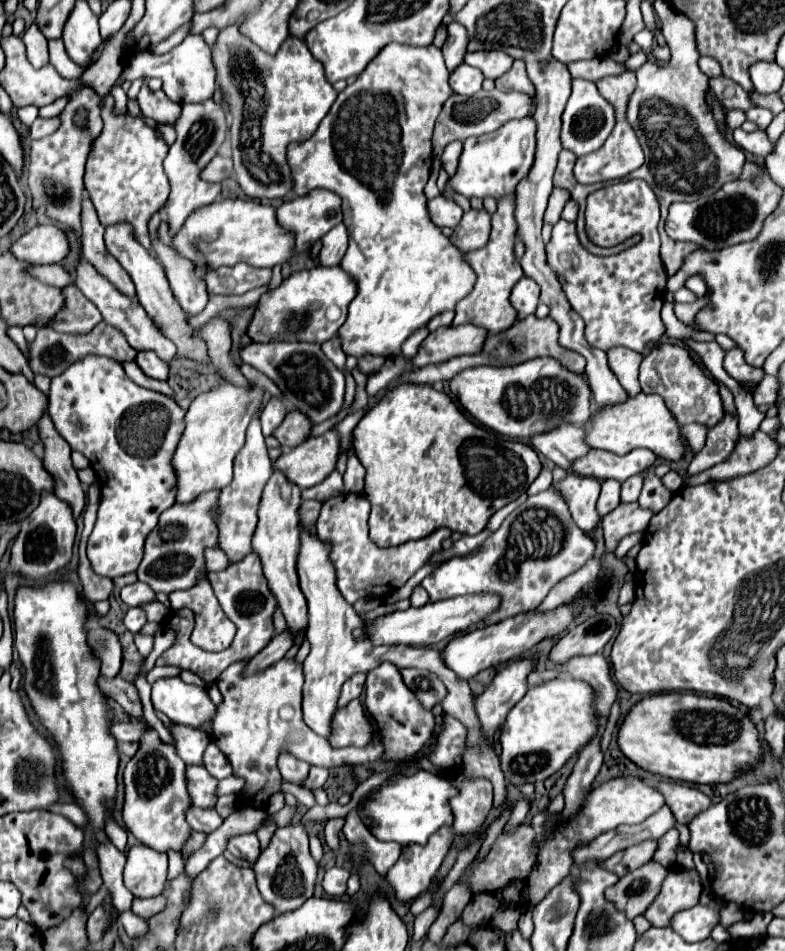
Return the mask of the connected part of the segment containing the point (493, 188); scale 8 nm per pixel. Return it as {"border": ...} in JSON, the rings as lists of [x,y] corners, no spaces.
{"border":[[[526,116],[524,120],[510,120],[496,132],[484,134],[480,138],[468,138],[464,142],[460,164],[456,174],[450,178],[450,184],[454,186],[456,192],[464,194],[466,198],[494,196],[498,200],[506,194],[512,194],[518,182],[526,178],[530,172],[530,166],[534,162],[534,148],[536,148],[534,118]]]}

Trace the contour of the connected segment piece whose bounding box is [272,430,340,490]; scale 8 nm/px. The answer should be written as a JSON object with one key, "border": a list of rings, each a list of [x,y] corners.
{"border":[[[328,430],[322,436],[306,440],[294,450],[282,452],[272,468],[284,472],[284,476],[288,476],[288,480],[298,488],[312,488],[336,468],[338,442],[340,438],[336,436],[336,432]]]}

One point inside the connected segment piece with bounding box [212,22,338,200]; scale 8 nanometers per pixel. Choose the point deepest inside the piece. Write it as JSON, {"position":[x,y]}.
{"position":[274,100]}

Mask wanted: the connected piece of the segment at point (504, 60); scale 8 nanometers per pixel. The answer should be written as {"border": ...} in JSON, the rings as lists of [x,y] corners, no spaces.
{"border":[[[492,50],[492,52],[466,52],[464,62],[482,70],[482,74],[486,78],[496,80],[498,76],[502,76],[504,72],[510,70],[514,58],[510,58],[508,54],[500,52],[500,50]]]}

